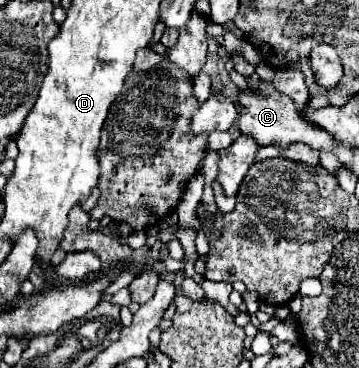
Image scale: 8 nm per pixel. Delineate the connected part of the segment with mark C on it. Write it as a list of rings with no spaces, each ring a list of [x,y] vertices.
[[[240,91],[236,105],[240,105],[240,115],[238,115],[238,131],[242,135],[252,137],[258,145],[272,145],[272,143],[280,143],[280,145],[288,145],[288,143],[306,143],[314,149],[328,149],[332,151],[334,145],[340,145],[338,141],[334,141],[334,137],[330,137],[322,127],[310,125],[304,119],[300,119],[300,115],[296,113],[296,105],[290,97],[286,95],[276,95],[274,93],[264,93],[264,91]]]

